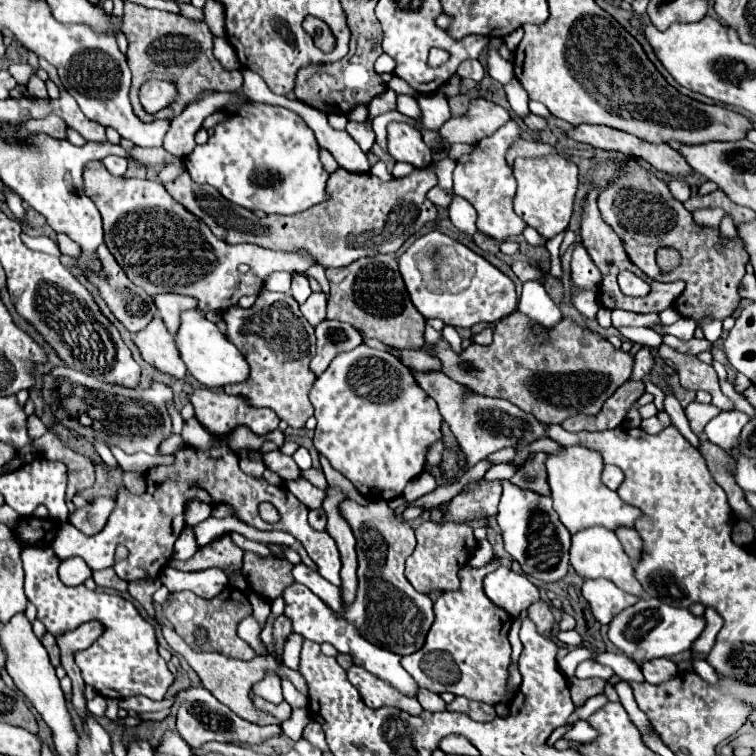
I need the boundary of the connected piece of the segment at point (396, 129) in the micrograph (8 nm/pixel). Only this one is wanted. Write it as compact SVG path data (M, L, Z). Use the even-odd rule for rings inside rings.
M406 122L388 124L388 154L396 162L412 164L414 168L428 166L432 162L432 150L424 144L422 134Z

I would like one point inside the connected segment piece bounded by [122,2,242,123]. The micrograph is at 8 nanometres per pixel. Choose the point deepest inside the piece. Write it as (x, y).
(161, 45)

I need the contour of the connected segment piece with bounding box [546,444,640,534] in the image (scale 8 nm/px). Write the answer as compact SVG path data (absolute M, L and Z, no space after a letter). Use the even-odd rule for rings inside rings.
M562 446L560 452L548 454L546 458L546 472L548 484L552 490L554 510L560 516L560 522L576 534L576 530L588 526L604 526L616 530L618 526L634 526L634 520L640 516L640 510L626 504L616 492L612 492L606 484L602 484L600 474L604 468L604 460L600 452L588 446Z

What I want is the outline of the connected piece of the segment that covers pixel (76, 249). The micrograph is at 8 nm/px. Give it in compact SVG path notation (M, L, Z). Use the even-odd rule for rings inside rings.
M58 234L58 248L66 256L72 256L72 258L80 256L80 246L76 242L72 242L72 238L68 238L66 234Z

